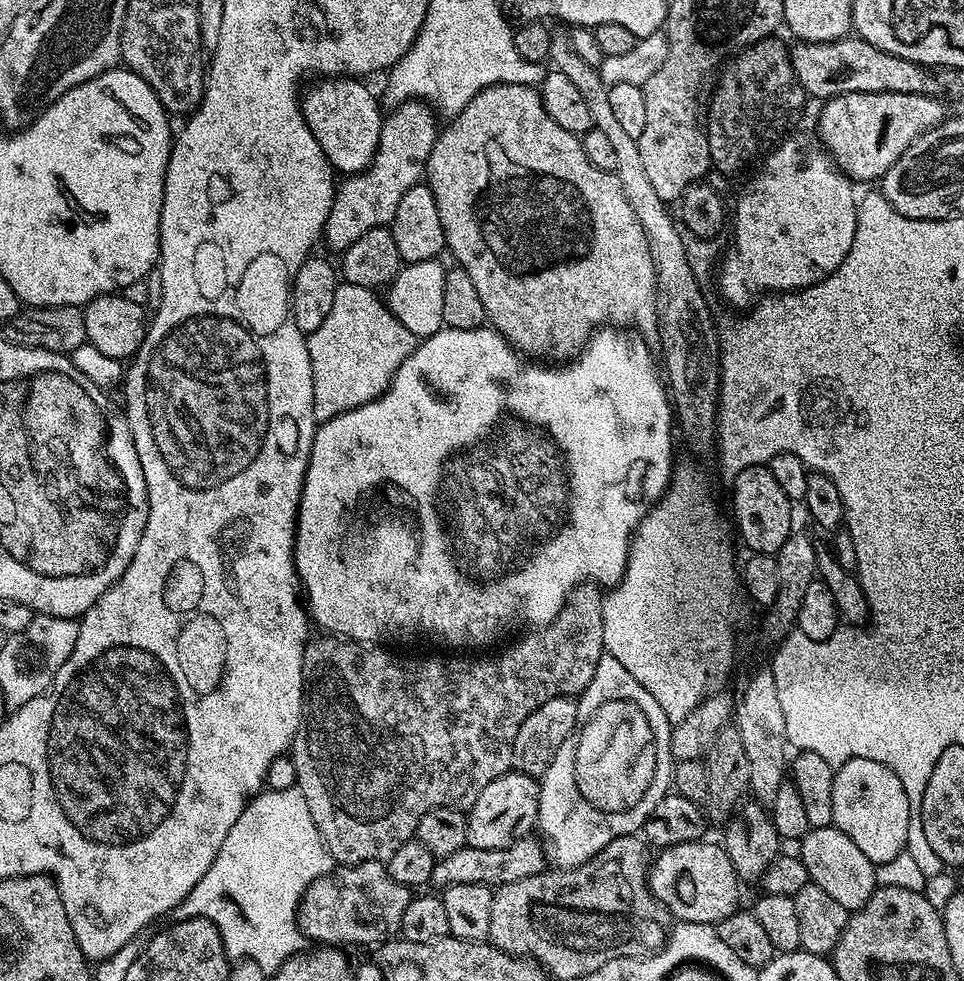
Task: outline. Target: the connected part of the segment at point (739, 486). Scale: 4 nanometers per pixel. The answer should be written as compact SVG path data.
M755 464L738 473L731 481L732 484L732 512L736 515L736 524L740 527L740 536L749 549L749 553L761 552L767 556L775 556L779 548L786 542L786 538L792 535L793 501L782 494L774 474L770 474L768 467Z

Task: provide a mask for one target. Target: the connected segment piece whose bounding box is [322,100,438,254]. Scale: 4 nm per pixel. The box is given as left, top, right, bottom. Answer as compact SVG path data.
M407 100L404 104L395 105L391 111L389 116L387 113L383 117L372 165L365 172L349 175L345 179L348 181L336 189L322 233L323 243L328 243L336 254L343 254L351 244L358 242L366 230L389 227L406 190L421 183L425 175L438 135L437 113L422 100Z

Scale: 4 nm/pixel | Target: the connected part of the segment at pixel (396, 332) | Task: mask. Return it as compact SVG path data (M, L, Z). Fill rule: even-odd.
M339 283L334 294L331 314L307 337L308 353L312 363L314 378L314 414L317 421L323 422L334 418L338 413L354 410L371 400L378 400L384 391L392 384L393 374L396 373L416 348L418 338L398 322L397 318L383 299L373 289Z

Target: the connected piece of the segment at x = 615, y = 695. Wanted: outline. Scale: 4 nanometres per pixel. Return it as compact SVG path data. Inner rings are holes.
M607 654L598 658L598 666L594 669L594 678L590 678L590 686L586 686L586 690L581 692L578 697L576 706L576 729L566 738L566 742L562 746L562 750L558 750L554 762L550 762L550 770L546 770L546 774L539 777L540 801L538 802L536 828L538 832L541 832L539 835L542 837L546 860L549 865L555 866L560 870L577 868L578 866L582 866L590 858L597 856L606 846L610 846L610 842L614 842L614 838L631 836L639 833L643 829L650 810L654 810L654 806L658 806L658 802L662 802L662 798L669 795L670 792L672 769L674 767L672 747L670 746L673 727L674 725L666 718L666 714L662 714L662 706L658 706L658 702L654 702L654 697L647 692L646 686L641 686L630 675L630 670L626 670L626 666L622 666L622 662L618 662L618 658Z

